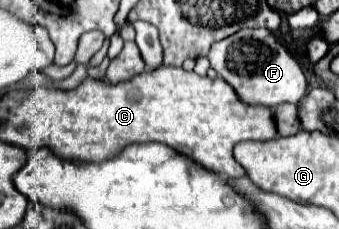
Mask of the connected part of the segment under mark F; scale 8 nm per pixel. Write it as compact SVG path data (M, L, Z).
M242 29L234 35L214 43L210 47L208 61L210 61L210 67L218 73L218 77L228 81L232 85L232 89L236 91L236 95L240 97L240 101L244 101L248 105L276 107L280 103L298 103L306 93L306 77L304 77L298 61L268 29Z

